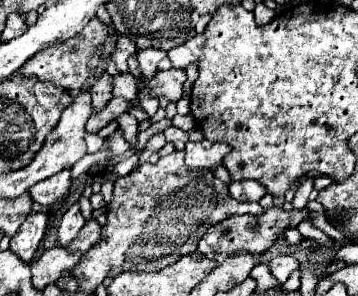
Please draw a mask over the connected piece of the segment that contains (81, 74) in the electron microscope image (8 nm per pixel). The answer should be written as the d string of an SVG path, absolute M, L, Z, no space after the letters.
M97 17L89 21L89 25L75 35L73 39L57 45L57 47L49 47L39 51L37 55L33 55L33 59L29 59L29 63L25 63L17 75L25 75L25 77L37 77L39 81L51 81L55 87L63 87L63 89L79 89L81 83L89 77L89 67L95 63L95 51L97 47L105 41L105 23L99 21Z

